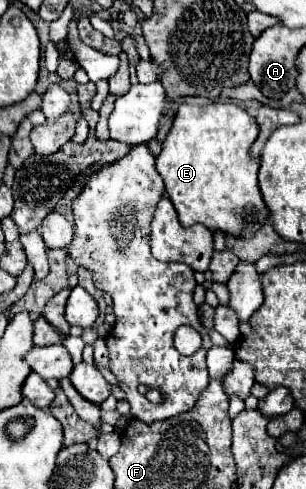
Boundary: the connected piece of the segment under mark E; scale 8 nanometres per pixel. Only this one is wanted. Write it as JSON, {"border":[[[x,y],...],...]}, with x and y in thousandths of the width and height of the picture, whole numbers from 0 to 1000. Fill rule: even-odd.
{"border":[[[588,213],[569,254],[529,290],[529,311],[510,323],[510,348],[536,368],[595,462],[667,458],[693,474],[719,470],[791,491],[810,491],[810,483],[856,466],[882,434],[843,384],[843,323],[817,319],[837,278],[837,245],[778,213]]]}

